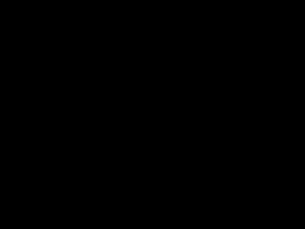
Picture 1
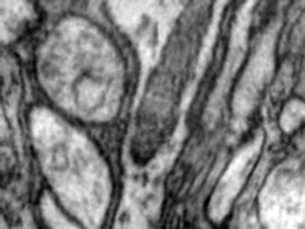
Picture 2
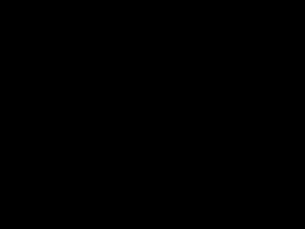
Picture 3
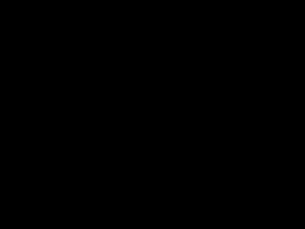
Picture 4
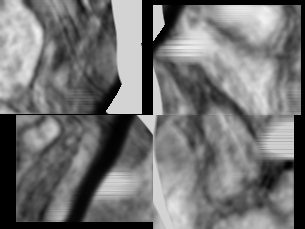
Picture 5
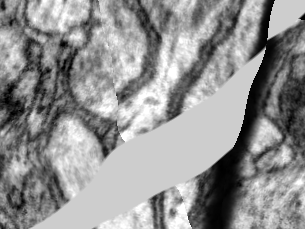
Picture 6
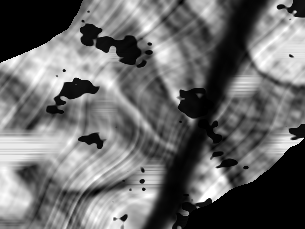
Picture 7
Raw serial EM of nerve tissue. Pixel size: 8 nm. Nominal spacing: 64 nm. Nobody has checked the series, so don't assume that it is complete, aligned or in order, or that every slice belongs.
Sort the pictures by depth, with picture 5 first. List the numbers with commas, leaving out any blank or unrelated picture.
5, 7, 2, 6

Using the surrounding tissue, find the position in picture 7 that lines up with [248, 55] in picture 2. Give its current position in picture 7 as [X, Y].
[201, 18]

